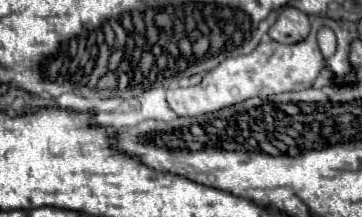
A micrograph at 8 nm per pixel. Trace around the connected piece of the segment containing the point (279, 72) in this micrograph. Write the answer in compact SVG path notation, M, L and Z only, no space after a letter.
M314 25L310 35L304 41L294 43L294 45L264 41L250 55L230 57L222 61L218 67L208 71L204 79L194 87L168 89L166 101L176 115L194 117L200 113L214 113L228 105L236 105L240 101L246 101L248 97L268 97L268 95L278 95L284 91L308 89L312 87L312 81L318 77L324 65L316 33L318 29Z

